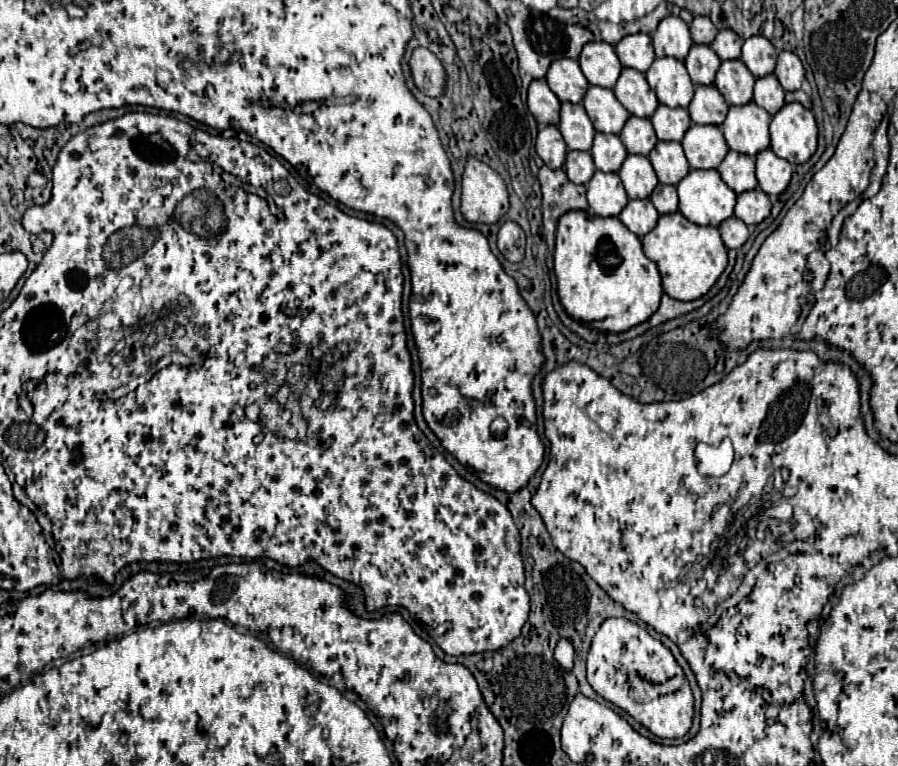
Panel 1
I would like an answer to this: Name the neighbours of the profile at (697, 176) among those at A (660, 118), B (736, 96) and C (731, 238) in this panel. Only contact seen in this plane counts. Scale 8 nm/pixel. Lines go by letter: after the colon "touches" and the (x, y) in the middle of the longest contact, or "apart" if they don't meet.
A: apart
B: apart
C: touches (724, 220)

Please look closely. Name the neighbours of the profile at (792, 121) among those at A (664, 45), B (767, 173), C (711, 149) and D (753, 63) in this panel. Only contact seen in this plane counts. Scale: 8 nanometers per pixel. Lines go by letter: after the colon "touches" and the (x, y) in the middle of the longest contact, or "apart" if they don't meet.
A: apart
B: touches (781, 157)
C: apart
D: apart

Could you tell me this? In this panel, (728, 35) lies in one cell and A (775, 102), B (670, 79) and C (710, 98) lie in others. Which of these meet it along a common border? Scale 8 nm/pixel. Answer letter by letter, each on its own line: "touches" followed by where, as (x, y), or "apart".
A: apart
B: apart
C: apart

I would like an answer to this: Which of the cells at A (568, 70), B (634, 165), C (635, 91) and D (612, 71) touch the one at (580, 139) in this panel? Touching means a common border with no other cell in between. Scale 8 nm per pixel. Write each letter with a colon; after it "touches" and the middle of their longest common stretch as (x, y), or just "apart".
A: touches (571, 102)
B: apart
C: apart
D: apart

